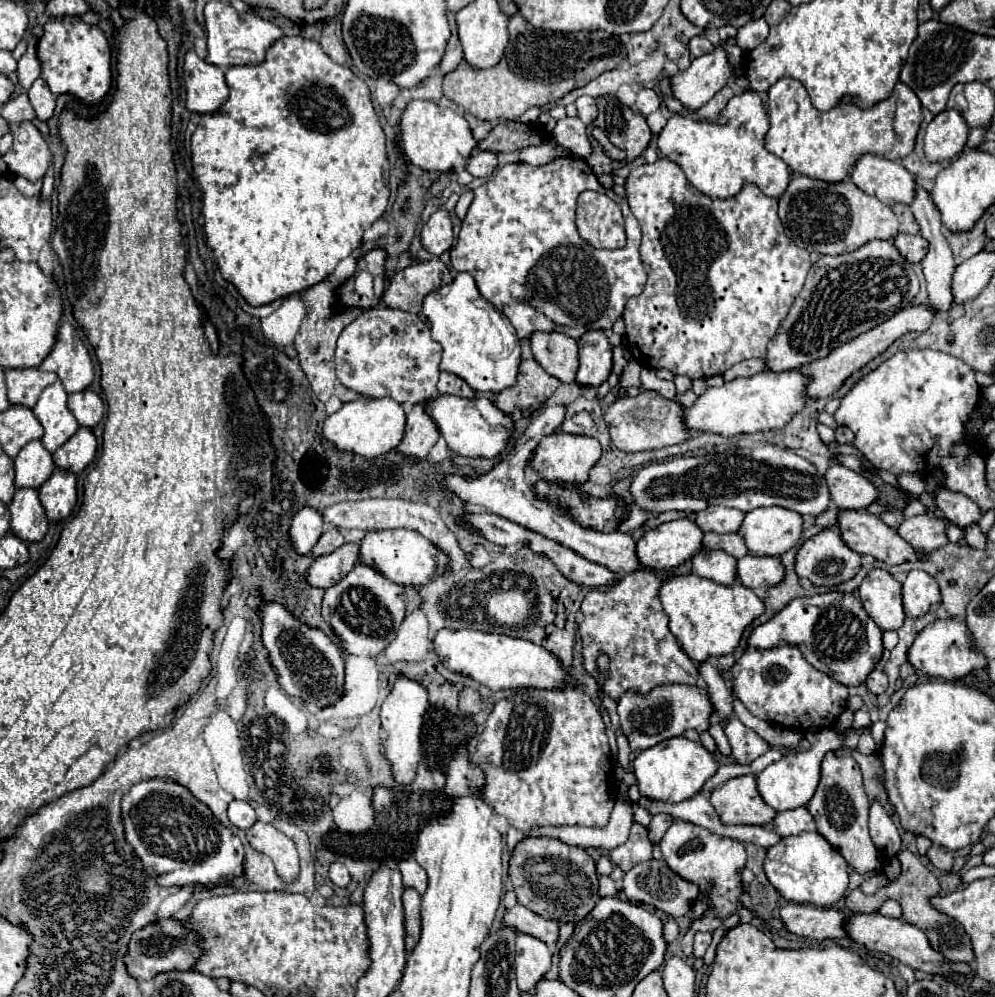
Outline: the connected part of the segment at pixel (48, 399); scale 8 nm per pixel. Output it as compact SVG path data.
M55 381L41 393L33 413L45 429L41 443L49 453L55 453L79 429L77 419L67 409L67 393L61 381Z

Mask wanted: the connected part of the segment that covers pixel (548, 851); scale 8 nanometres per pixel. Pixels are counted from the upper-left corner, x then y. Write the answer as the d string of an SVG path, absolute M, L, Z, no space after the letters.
M523 839L511 855L509 879L517 893L519 905L557 923L577 925L593 911L595 903L599 901L599 883L593 859L583 849L565 845L557 839Z

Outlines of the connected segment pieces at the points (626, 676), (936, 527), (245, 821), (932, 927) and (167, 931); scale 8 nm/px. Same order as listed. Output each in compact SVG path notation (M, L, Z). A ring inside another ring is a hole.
M637 569L629 573L623 581L613 585L609 591L589 591L583 599L581 613L583 621L579 623L581 637L581 657L585 671L597 681L599 699L605 695L615 703L627 691L647 695L655 687L661 685L695 685L699 679L697 665L685 657L677 639L669 633L667 617L661 607L659 589L671 575L653 571L653 569ZM597 657L609 657L609 673L607 679L599 681Z
M925 513L925 515L917 515L911 519L905 519L899 527L897 533L917 551L917 553L931 553L943 545L947 545L947 537L945 537L945 519L935 517L933 513Z
M233 801L233 803L229 803L229 819L231 819L231 823L235 827L245 829L245 831L257 821L255 809L251 807L249 801Z
M907 849L899 851L897 853L897 859L901 863L901 875L895 879L895 881L889 881L889 885L881 887L877 893L873 895L865 895L861 893L861 889L855 889L849 893L849 897L845 899L845 905L849 911L861 911L861 913L871 913L871 911L877 911L887 899L893 899L901 905L903 909L903 919L915 927L919 927L927 939L929 939L929 945L941 953L945 959L949 961L963 961L963 963L973 963L973 949L971 949L971 939L967 937L965 929L951 917L947 917L945 913L941 913L939 909L935 909L931 905L931 899L941 893L941 885L939 885L939 879Z
M163 919L163 921L149 923L131 935L129 949L125 955L125 967L133 979L147 981L165 971L187 971L195 965L197 957L199 957L197 937L189 933L183 927L183 923L175 919Z

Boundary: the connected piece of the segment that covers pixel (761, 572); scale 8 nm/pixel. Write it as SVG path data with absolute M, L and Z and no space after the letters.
M745 555L737 561L737 579L749 589L773 587L783 581L785 569L777 557L751 557Z

